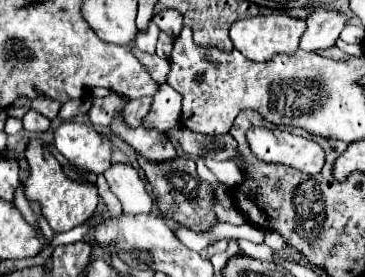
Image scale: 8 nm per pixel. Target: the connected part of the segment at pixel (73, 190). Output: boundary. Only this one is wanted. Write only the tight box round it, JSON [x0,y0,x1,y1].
[24,139,100,233]

